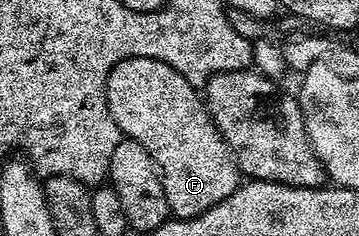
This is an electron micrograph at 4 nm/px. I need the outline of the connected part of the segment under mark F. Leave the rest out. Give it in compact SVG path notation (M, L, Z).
M128 58L121 60L108 74L106 83L108 110L116 126L127 140L140 142L154 159L164 186L164 198L168 198L171 213L179 220L191 220L207 212L212 206L224 202L240 187L240 169L228 142L214 124L210 111L195 85L188 83L172 66L152 58Z

